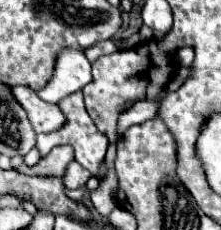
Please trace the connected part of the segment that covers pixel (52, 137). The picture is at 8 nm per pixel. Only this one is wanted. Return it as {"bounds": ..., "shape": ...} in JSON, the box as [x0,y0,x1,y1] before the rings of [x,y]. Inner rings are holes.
{"bounds":[37,91,107,176],"shape":[[[81,91],[73,93],[73,95],[67,95],[63,99],[63,103],[59,103],[59,107],[63,109],[65,117],[67,117],[67,123],[63,129],[55,131],[55,133],[49,133],[49,135],[37,135],[37,149],[41,153],[41,157],[45,157],[53,147],[57,145],[71,145],[75,150],[75,160],[80,163],[85,169],[95,176],[99,170],[101,161],[105,159],[105,151],[107,151],[107,137],[95,127],[93,119],[87,115],[87,109],[85,109],[85,103],[83,103],[83,95]]]}

